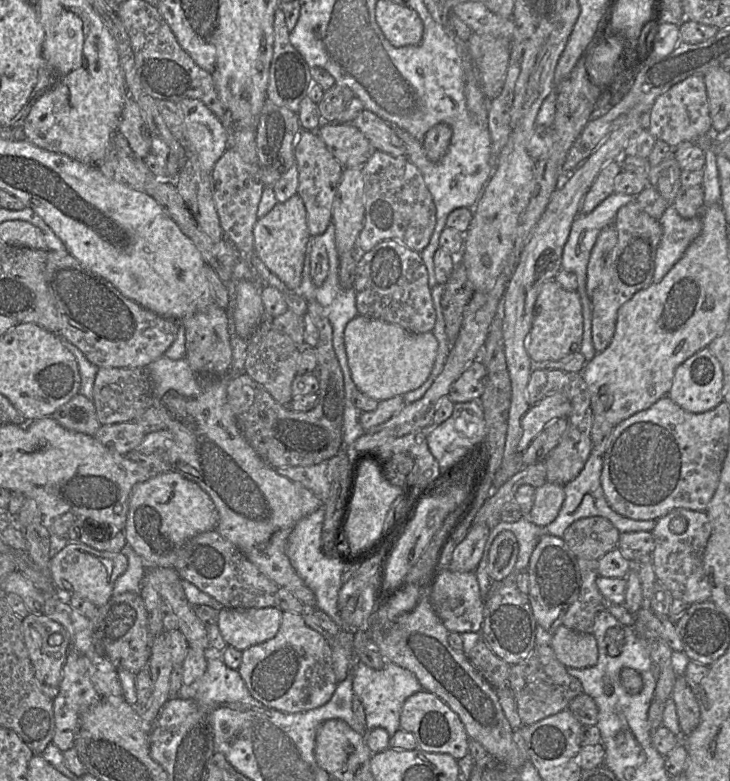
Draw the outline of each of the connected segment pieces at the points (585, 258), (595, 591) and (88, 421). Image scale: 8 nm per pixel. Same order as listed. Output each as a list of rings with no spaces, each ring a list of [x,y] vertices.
[[[613,193],[601,202],[592,212],[585,215],[579,213],[571,225],[569,236],[563,248],[561,269],[568,272],[573,272],[577,277],[578,287],[576,292],[578,293],[581,301],[583,316],[583,334],[580,345],[580,353],[585,357],[587,362],[592,360],[597,354],[592,343],[592,302],[586,291],[586,272],[590,254],[601,230],[609,225],[612,225],[618,210],[622,206],[632,201],[636,201],[636,198],[637,196]]]
[[[578,558],[581,573],[581,589],[577,599],[568,608],[562,625],[583,633],[593,633],[598,612],[607,611],[626,626],[634,626],[634,615],[623,604],[616,604],[599,591],[596,579],[598,560]]]
[[[80,393],[60,406],[50,417],[67,429],[90,436],[94,436],[101,426],[93,401]]]

